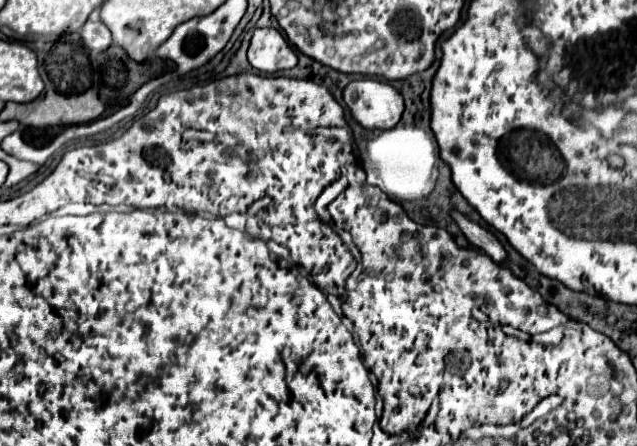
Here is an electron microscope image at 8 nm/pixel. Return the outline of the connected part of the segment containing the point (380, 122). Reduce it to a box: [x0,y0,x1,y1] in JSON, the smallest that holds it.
[343,79,403,129]

